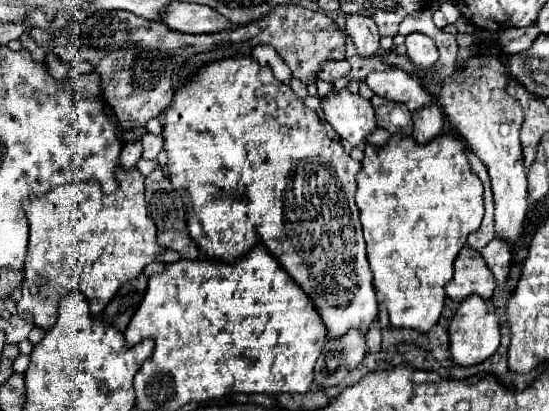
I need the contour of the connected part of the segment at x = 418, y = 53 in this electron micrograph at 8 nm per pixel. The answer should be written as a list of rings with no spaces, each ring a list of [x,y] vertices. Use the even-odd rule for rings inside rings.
[[[411,33],[411,35],[407,35],[405,45],[407,45],[407,57],[411,57],[411,63],[417,65],[419,69],[427,69],[427,67],[435,65],[435,61],[439,59],[437,45],[427,35]]]

